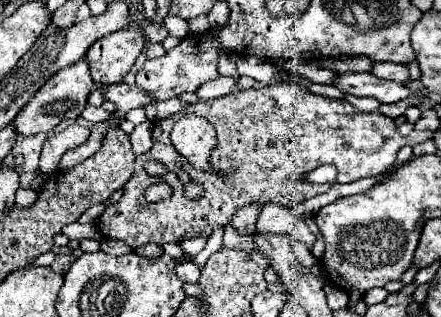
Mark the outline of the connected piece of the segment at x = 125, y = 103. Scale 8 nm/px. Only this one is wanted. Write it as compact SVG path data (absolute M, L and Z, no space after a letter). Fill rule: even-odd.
M110 84L106 86L106 100L116 104L116 112L114 118L124 119L126 112L132 108L144 108L146 104L154 102L154 98L150 98L150 94L146 94L142 88L138 88L136 84Z

